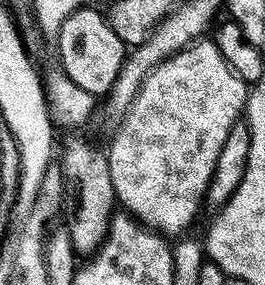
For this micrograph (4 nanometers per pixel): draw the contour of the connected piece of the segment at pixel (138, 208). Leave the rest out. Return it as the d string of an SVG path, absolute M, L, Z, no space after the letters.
M202 37L196 43L184 47L182 51L177 51L169 59L164 59L156 69L143 81L135 101L127 109L125 115L120 116L117 132L113 135L113 144L107 147L109 164L111 165L111 182L115 184L115 193L117 202L128 214L132 215L139 223L144 223L146 227L153 228L154 231L166 236L177 237L190 230L189 222L197 215L197 207L202 206L205 188L209 186L210 177L213 176L215 163L218 160L219 153L222 152L223 143L227 139L227 133L233 127L233 124L242 118L241 110L245 107L246 83L234 73L223 61L222 54L213 44L212 38Z

